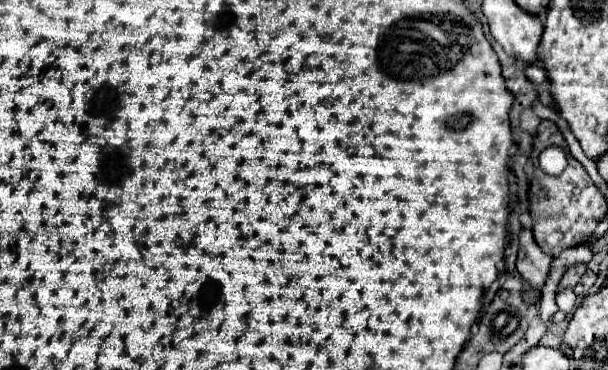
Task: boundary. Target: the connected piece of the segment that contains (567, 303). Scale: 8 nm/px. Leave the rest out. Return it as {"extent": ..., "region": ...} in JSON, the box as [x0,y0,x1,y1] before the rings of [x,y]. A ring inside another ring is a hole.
{"extent":[556,290,576,314],"region":[[[562,290],[562,292],[558,292],[556,294],[556,304],[558,304],[558,308],[562,310],[562,312],[566,312],[566,314],[572,314],[574,312],[574,308],[576,308],[576,294],[572,292],[572,290]]]}

